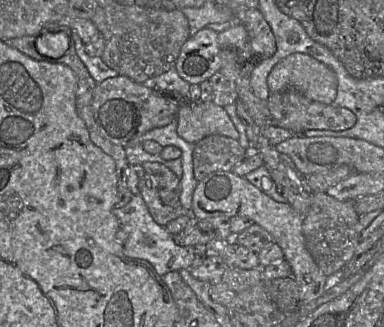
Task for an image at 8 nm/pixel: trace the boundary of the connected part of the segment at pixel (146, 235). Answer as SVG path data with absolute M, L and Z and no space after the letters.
M134 194L125 206L115 207L114 215L119 220L120 228L128 233L127 242L123 245L128 257L150 264L159 276L171 271L190 269L195 257L194 246L177 245L174 236L165 226L160 226L154 221L140 194Z

